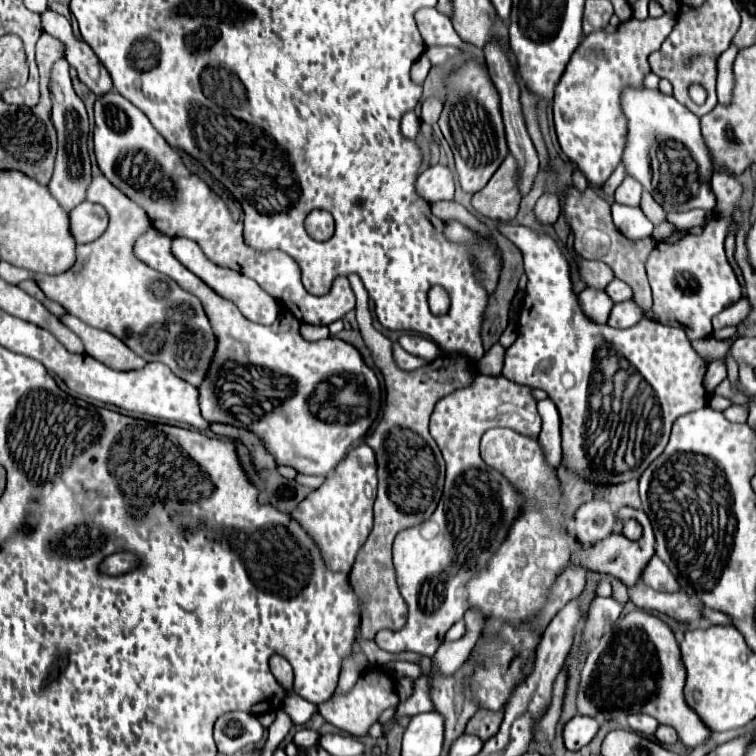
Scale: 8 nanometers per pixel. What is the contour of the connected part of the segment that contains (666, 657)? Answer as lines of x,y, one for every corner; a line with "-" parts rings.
631,611
591,647
581,671
577,709
581,715
599,721
615,719
619,709
625,713
647,713
661,725
673,727
685,747
695,749
705,745
713,731
689,709
683,695
685,679
687,671
673,631
651,613

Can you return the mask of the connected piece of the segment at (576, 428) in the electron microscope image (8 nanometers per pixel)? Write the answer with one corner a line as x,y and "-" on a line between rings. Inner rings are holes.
499,225
499,231
503,231
503,235
523,253
529,279
519,319
519,335
505,353
503,375
515,383
549,393
561,415
563,455
569,469
607,485
641,477
649,463
663,453
673,421
679,415
707,405
709,395
703,389
703,375
707,369
705,361
695,353
681,327
669,327
649,319
643,319
629,329
613,329
607,323
595,323
581,309
579,297
573,289
571,263
553,235
521,225
-
613,375
625,375
625,383
617,385

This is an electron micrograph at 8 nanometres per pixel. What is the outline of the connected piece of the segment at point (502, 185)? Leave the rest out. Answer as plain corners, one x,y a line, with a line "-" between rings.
509,153
491,181
473,195
471,203
477,213
507,223
515,219
519,201
519,165
517,159

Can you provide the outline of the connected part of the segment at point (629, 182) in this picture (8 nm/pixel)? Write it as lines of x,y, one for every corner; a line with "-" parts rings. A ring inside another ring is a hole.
627,175
625,181
615,191
615,201
621,205
639,207
641,205
641,193
643,193
643,187
633,177

